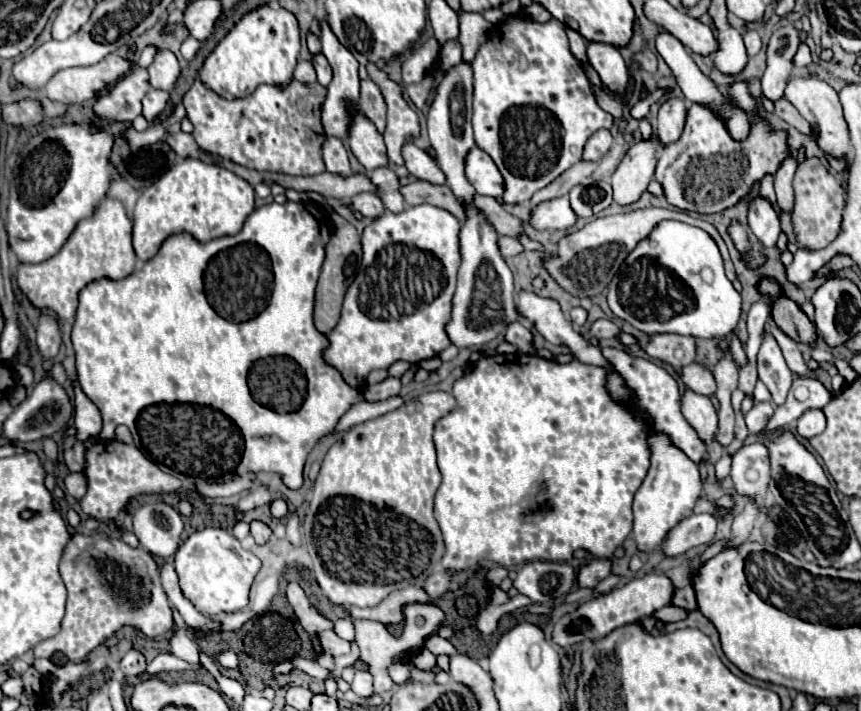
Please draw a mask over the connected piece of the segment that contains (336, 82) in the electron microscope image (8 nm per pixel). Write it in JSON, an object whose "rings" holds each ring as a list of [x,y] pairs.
{"rings":[[[321,19],[321,43],[323,43],[323,55],[327,57],[327,61],[333,67],[333,81],[327,85],[327,97],[323,101],[321,107],[321,123],[323,123],[323,131],[325,135],[333,135],[333,137],[347,137],[349,131],[349,123],[351,123],[351,109],[353,105],[357,105],[359,99],[359,63],[353,57],[353,53],[343,47],[339,43],[339,39],[335,39],[335,33],[331,31],[327,19]]]}

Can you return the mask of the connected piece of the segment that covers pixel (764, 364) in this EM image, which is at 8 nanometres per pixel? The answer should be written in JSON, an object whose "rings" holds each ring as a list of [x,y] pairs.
{"rings":[[[771,335],[763,337],[757,355],[757,365],[759,365],[759,379],[767,385],[773,403],[783,405],[787,399],[787,391],[793,383],[793,373],[787,367],[777,341]]]}

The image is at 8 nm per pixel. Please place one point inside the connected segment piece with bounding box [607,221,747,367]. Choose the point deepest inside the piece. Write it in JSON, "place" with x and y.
{"place":[673,282]}

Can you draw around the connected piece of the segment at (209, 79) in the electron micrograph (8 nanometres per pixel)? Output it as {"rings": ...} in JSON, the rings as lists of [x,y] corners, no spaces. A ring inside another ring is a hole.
{"rings":[[[277,1],[275,7],[274,5],[265,4],[261,5],[259,9],[255,9],[255,11],[247,13],[221,39],[221,43],[213,49],[213,53],[203,63],[199,79],[203,81],[205,87],[215,91],[223,99],[231,101],[231,99],[237,99],[237,97],[251,95],[261,83],[285,87],[287,83],[293,81],[293,69],[295,69],[295,63],[297,63],[297,55],[299,55],[299,27],[297,27],[297,19],[295,19],[293,13],[289,13],[287,9],[282,8]]]}

